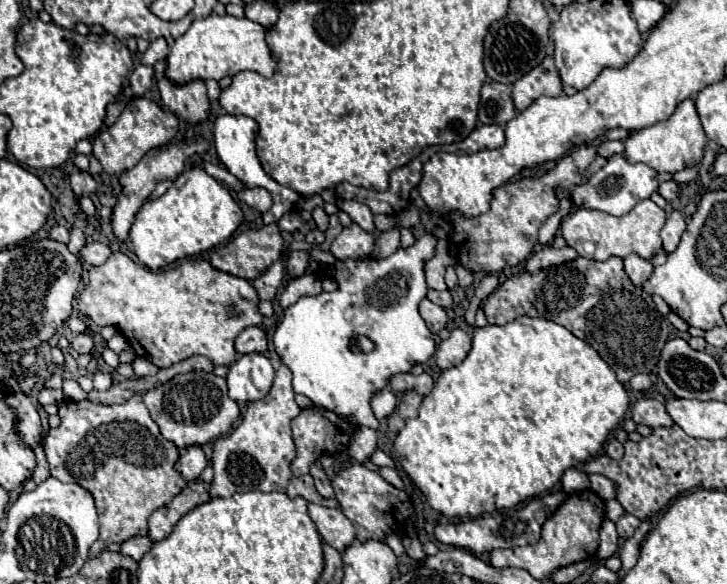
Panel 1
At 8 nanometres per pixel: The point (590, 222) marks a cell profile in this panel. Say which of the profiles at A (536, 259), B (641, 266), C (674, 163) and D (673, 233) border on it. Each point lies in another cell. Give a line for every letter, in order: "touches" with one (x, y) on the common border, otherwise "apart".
A: touches (573, 248)
B: touches (636, 254)
C: apart
D: touches (660, 231)

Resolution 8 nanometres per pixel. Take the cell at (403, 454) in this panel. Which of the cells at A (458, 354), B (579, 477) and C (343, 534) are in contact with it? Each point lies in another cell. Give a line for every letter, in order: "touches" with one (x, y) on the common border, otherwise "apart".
A: touches (463, 358)
B: touches (565, 470)
C: apart

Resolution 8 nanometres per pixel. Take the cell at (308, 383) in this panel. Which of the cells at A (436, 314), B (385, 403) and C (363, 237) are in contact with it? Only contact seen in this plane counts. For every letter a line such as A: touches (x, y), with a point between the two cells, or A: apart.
A: touches (422, 317)
B: touches (371, 406)
C: touches (353, 258)

